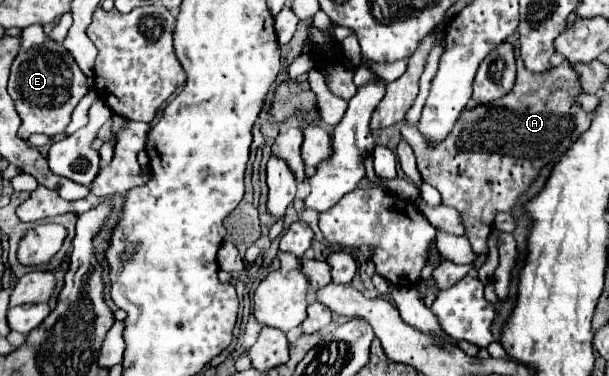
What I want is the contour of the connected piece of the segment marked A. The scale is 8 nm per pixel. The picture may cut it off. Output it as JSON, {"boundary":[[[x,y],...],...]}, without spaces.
{"boundary":[[[520,62],[514,90],[492,106],[476,106],[472,110],[464,110],[452,134],[444,142],[440,142],[436,150],[424,146],[424,138],[420,138],[416,126],[412,124],[402,126],[402,136],[406,138],[406,142],[410,142],[418,158],[418,172],[422,180],[434,186],[442,194],[442,204],[452,206],[462,214],[466,236],[476,254],[488,252],[486,240],[492,232],[494,216],[498,212],[510,212],[514,208],[516,200],[528,190],[534,178],[538,178],[540,170],[550,162],[550,154],[560,156],[576,142],[576,138],[582,132],[590,128],[592,118],[576,102],[578,94],[582,94],[580,80],[576,70],[568,62],[562,62],[558,68],[548,70],[548,74],[528,74],[528,70],[524,70],[524,64]]]}

